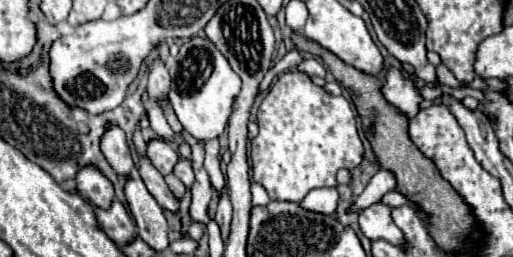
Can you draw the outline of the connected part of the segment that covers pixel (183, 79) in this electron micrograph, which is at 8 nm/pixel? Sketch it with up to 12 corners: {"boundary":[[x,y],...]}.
{"boundary":[[209,38],[167,62],[169,100],[197,140],[217,138],[241,78]]}

